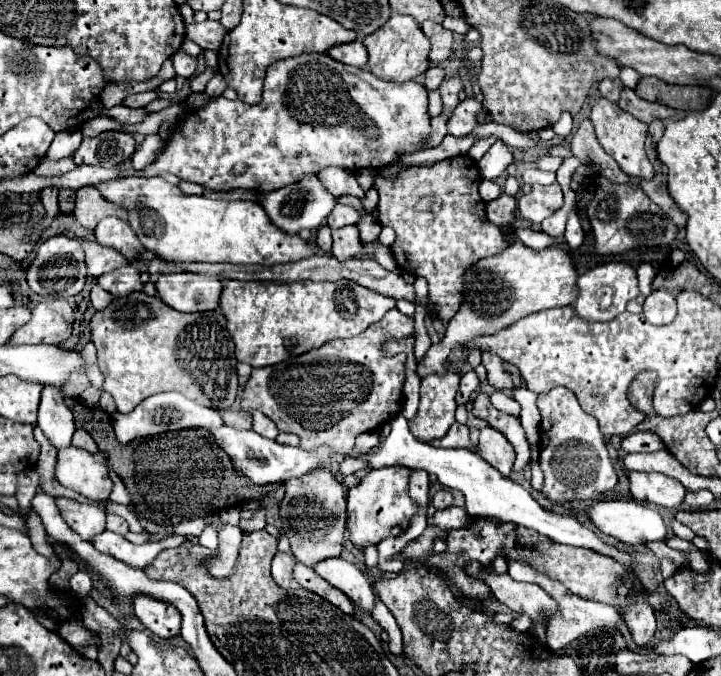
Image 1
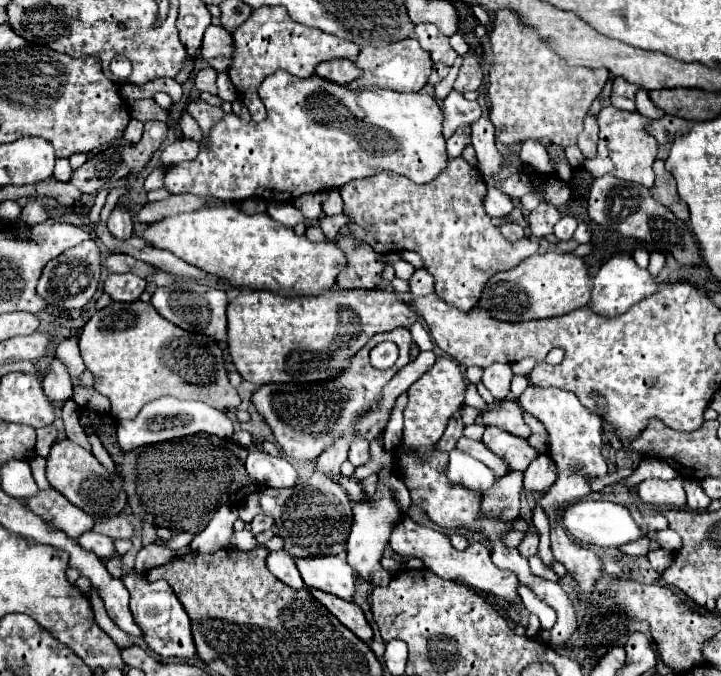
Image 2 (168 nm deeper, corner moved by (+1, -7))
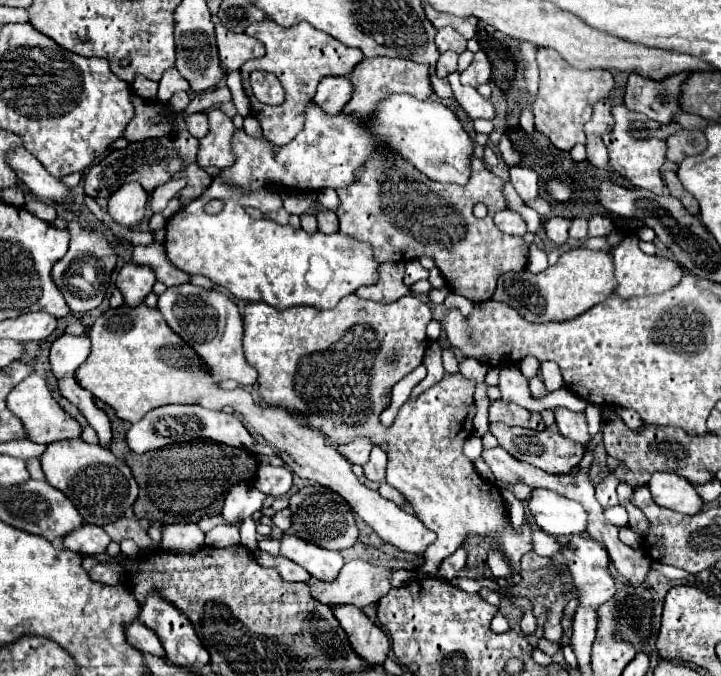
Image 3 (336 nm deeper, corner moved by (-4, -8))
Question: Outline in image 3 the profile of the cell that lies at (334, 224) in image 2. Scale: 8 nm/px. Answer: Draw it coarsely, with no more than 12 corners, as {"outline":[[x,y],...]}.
{"outline":[[331,210],[317,212],[319,230],[335,234],[339,218]]}

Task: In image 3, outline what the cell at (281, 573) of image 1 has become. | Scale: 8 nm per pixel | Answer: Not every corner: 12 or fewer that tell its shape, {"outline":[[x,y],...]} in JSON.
{"outline":[[257,552],[263,568],[275,568],[289,582],[309,582],[305,568],[281,554]]}

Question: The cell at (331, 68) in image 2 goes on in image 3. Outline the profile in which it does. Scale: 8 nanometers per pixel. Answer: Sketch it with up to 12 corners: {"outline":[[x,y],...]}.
{"outline":[[327,76],[313,100],[337,114],[353,94],[349,76]]}

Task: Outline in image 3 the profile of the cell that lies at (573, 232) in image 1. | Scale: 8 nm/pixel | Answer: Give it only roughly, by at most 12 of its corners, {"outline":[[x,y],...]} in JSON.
{"outline":[[609,216],[588,220],[589,237],[607,236],[613,230]]}

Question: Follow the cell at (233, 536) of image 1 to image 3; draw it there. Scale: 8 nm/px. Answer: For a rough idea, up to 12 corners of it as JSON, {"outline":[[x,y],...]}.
{"outline":[[239,484],[229,490],[221,516],[235,524],[261,510],[265,494]]}

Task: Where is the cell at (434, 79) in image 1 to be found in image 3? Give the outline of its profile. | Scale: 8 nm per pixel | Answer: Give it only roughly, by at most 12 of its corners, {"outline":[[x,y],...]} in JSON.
{"outline":[[445,52],[439,56],[435,74],[447,78],[457,70],[457,54]]}

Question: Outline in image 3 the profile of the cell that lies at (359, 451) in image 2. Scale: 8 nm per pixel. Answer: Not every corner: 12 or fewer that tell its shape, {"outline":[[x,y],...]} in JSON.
{"outline":[[379,446],[371,450],[363,466],[373,482],[385,482],[387,454]]}

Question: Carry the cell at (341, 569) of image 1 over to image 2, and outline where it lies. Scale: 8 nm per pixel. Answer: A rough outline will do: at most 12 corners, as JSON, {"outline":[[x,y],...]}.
{"outline":[[298,557],[306,587],[352,601],[356,575],[342,557]]}

